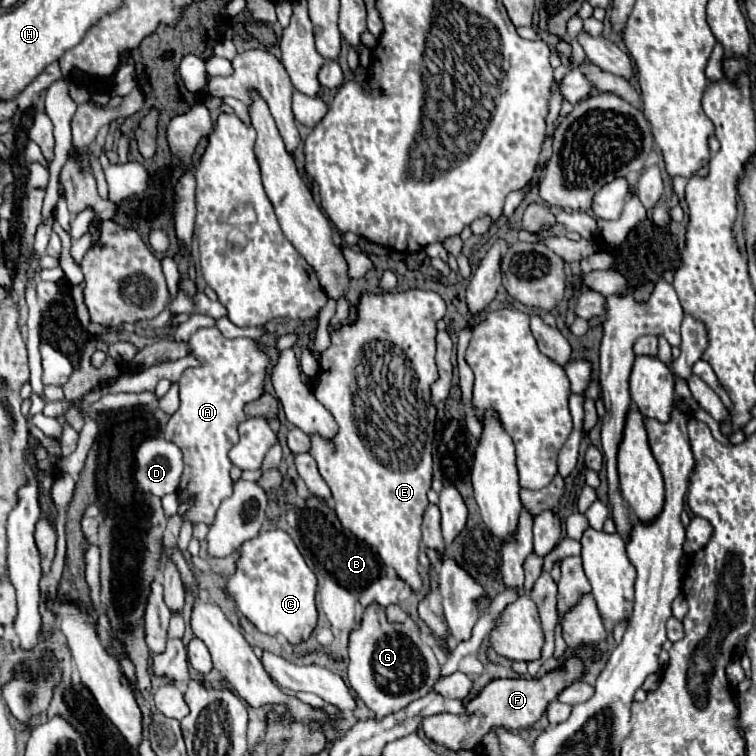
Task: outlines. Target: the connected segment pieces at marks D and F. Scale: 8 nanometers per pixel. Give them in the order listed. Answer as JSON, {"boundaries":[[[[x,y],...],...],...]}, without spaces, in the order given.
{"boundaries":[[[[162,436],[146,438],[140,442],[136,448],[136,472],[134,472],[134,482],[142,494],[154,494],[158,498],[176,492],[178,482],[182,474],[182,452],[176,444],[166,442]]],[[[570,656],[562,662],[562,666],[550,670],[548,674],[540,678],[496,678],[490,680],[478,696],[472,700],[466,700],[466,714],[434,714],[422,720],[422,728],[428,738],[432,738],[436,744],[442,744],[450,750],[474,750],[482,736],[490,728],[506,728],[506,730],[518,730],[518,728],[530,728],[534,722],[538,722],[548,704],[558,698],[558,694],[568,688],[572,682],[582,680],[586,674],[586,666],[580,656]]]]}

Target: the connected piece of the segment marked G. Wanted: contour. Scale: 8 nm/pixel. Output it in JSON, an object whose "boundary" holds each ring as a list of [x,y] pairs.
{"boundary":[[[366,606],[360,626],[350,632],[348,642],[348,680],[352,690],[366,706],[384,718],[386,714],[406,708],[410,702],[426,696],[440,676],[440,664],[428,644],[422,642],[414,624],[392,624],[382,606]]]}

